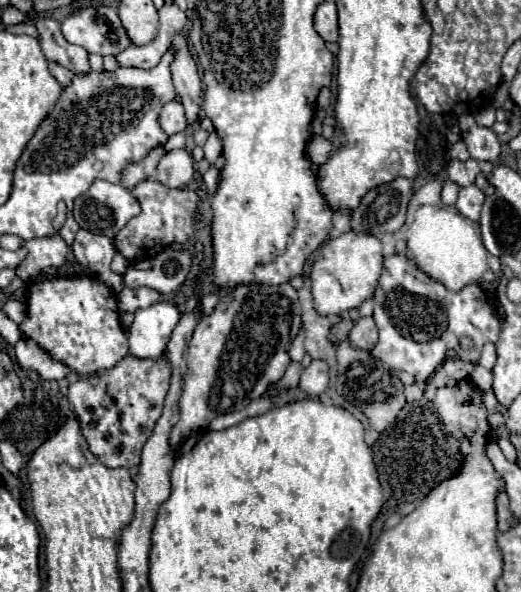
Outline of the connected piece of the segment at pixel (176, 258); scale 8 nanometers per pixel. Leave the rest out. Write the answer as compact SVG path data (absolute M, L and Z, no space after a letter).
M167 247L157 257L153 257L147 271L137 271L129 267L123 275L123 281L129 287L149 287L161 295L167 295L181 287L189 269L191 255L187 251L173 251L171 247Z

